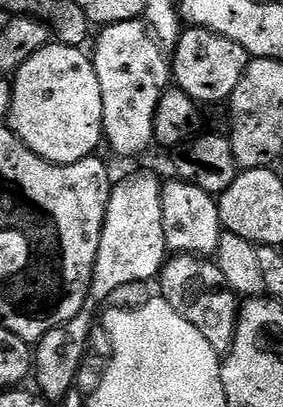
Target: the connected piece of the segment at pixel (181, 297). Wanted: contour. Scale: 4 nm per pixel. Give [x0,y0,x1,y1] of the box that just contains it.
[158,253,238,354]

